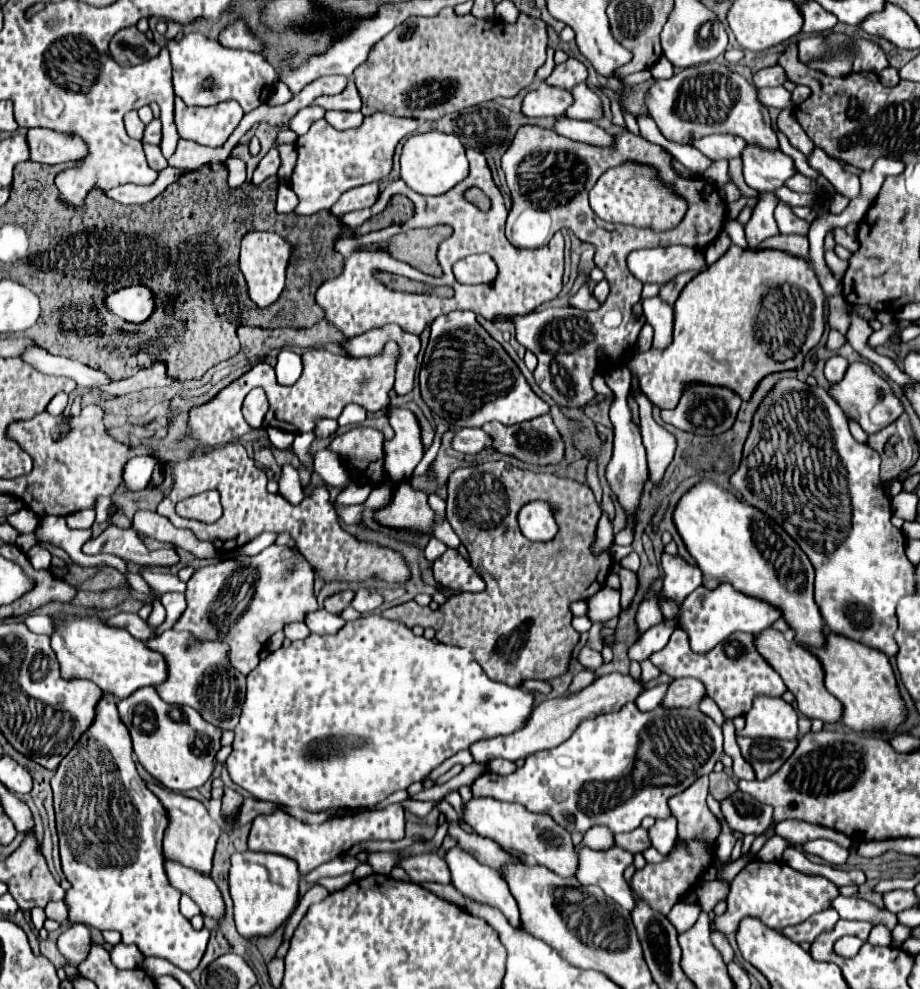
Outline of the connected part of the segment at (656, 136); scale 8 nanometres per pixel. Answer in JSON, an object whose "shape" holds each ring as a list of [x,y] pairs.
{"shape":[[[638,115],[638,117],[636,117],[636,123],[638,123],[638,127],[640,127],[640,135],[642,135],[644,139],[648,139],[650,143],[658,143],[658,145],[664,145],[664,143],[666,143],[666,139],[664,139],[662,133],[658,131],[658,127],[652,125],[650,115]]]}

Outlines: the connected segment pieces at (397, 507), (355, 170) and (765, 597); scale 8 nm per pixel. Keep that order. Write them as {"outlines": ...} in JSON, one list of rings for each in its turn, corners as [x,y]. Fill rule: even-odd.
{"outlines":[[[[408,481],[396,485],[392,501],[386,507],[378,509],[374,517],[382,525],[420,531],[430,531],[434,523],[434,513],[428,507],[428,495],[422,491],[414,491]]],[[[374,113],[366,117],[360,127],[346,131],[334,129],[324,119],[316,121],[306,135],[296,139],[298,163],[290,179],[290,187],[298,195],[300,203],[294,211],[298,215],[312,215],[322,209],[330,209],[344,191],[384,179],[392,169],[394,147],[402,137],[414,133],[416,127],[416,119],[392,117],[388,113]]],[[[702,481],[680,499],[674,523],[686,549],[702,569],[708,589],[726,581],[748,597],[772,603],[794,631],[796,643],[816,649],[826,645],[824,621],[814,601],[814,567],[798,543],[774,519],[736,499],[716,483]]]]}

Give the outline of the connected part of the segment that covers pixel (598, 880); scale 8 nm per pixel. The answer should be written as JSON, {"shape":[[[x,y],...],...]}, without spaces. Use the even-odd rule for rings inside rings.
{"shape":[[[582,847],[578,853],[580,865],[576,879],[582,885],[598,885],[610,899],[614,899],[622,909],[632,911],[636,905],[634,895],[624,879],[624,869],[632,863],[632,855],[620,847],[610,847],[606,851],[592,851]]]}

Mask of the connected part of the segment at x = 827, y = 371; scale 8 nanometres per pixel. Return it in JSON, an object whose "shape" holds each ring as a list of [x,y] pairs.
{"shape":[[[834,355],[834,357],[830,357],[830,359],[826,361],[826,365],[824,365],[824,375],[826,375],[826,379],[828,379],[830,383],[834,383],[834,381],[842,379],[846,367],[848,367],[848,361],[846,361],[844,357],[840,357],[840,355]]]}

